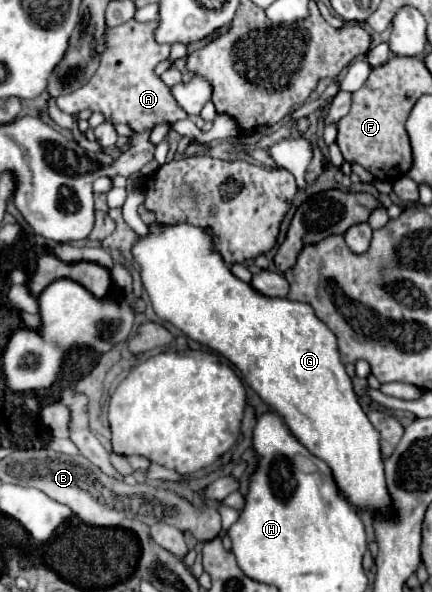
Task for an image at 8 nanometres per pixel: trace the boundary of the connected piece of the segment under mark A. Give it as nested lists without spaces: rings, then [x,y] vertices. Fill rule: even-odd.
[[[129,19],[119,27],[109,29],[109,53],[103,53],[101,65],[95,75],[77,91],[55,99],[57,107],[69,115],[77,115],[83,109],[101,111],[111,123],[127,123],[133,129],[153,129],[159,123],[173,123],[185,119],[187,113],[177,105],[171,89],[155,75],[155,67],[169,57],[171,45],[159,45],[155,41],[155,29],[159,21],[141,23]]]

